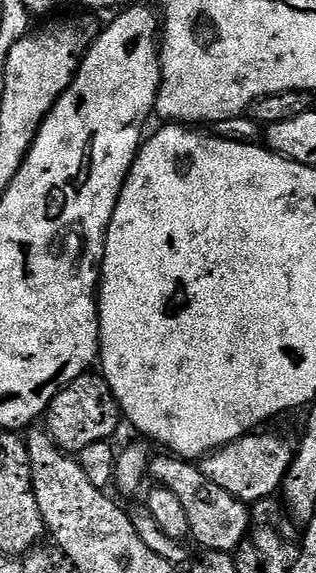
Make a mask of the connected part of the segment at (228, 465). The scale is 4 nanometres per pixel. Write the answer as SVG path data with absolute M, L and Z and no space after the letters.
M251 432L232 440L218 450L213 450L200 462L200 469L204 476L208 476L208 480L212 480L212 484L224 488L224 492L229 492L236 496L236 500L247 504L273 498L281 491L282 481L286 479L286 474L290 471L290 462L296 453L293 441L290 443L278 434L262 433Z

